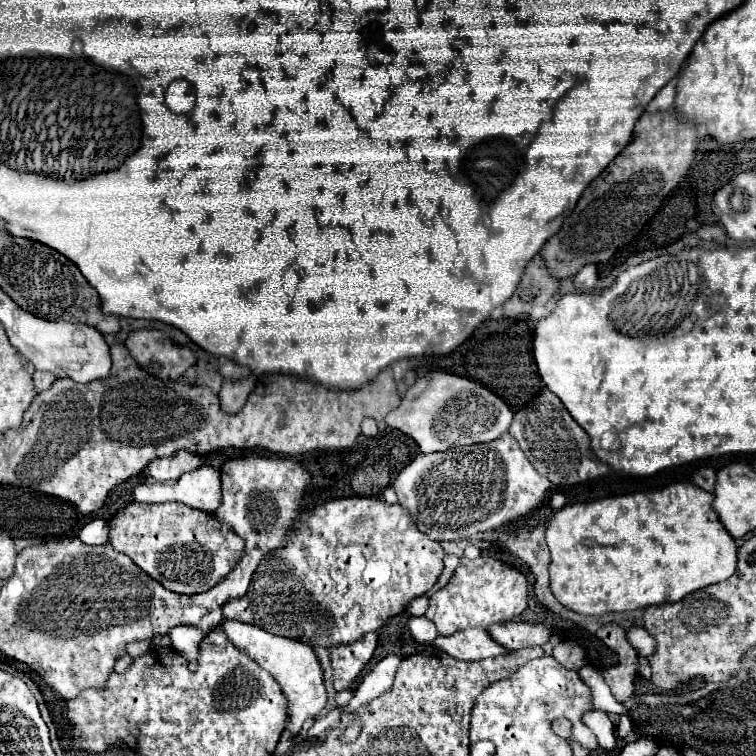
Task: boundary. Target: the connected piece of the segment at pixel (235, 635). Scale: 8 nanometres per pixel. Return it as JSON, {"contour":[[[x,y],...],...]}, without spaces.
{"contour":[[[223,620],[221,622],[227,638],[251,656],[263,670],[267,670],[281,686],[281,692],[287,698],[287,728],[289,732],[299,734],[301,726],[307,718],[315,718],[327,704],[327,690],[323,684],[323,670],[313,648],[301,640],[289,640],[283,636],[273,636],[257,626],[239,622],[239,620]]]}

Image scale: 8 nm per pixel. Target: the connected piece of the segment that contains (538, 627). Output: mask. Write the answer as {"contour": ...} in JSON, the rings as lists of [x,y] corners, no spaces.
{"contour":[[[507,622],[507,624],[493,624],[489,634],[495,642],[509,650],[521,650],[523,646],[543,646],[549,642],[553,632],[543,624],[529,624],[529,622]]]}

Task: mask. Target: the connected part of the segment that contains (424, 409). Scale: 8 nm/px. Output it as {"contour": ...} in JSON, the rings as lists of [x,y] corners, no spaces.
{"contour":[[[429,372],[421,376],[401,399],[401,404],[385,418],[389,428],[395,428],[415,440],[423,454],[443,452],[501,438],[513,420],[507,404],[477,382],[449,374]]]}

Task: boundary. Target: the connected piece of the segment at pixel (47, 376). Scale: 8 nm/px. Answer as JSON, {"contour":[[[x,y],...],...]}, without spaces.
{"contour":[[[35,372],[35,388],[39,392],[47,390],[53,384],[53,380],[55,380],[55,376],[51,372]]]}

